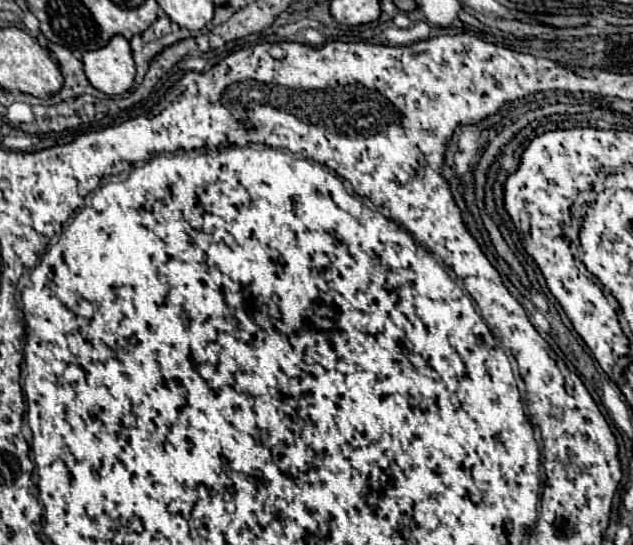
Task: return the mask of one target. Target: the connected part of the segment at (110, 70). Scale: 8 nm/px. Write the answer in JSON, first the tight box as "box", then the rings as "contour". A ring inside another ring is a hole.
{"box":[81,36,135,94],"contour":[[[113,36],[107,46],[85,52],[81,62],[91,86],[103,94],[123,94],[133,84],[135,62],[123,36]]]}

